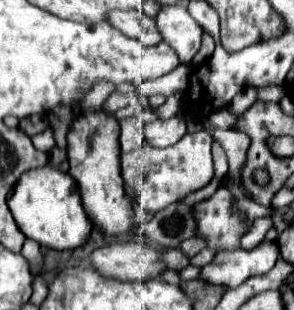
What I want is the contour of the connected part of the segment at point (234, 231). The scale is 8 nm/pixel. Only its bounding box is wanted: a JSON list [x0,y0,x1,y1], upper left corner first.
[195,187,247,251]

